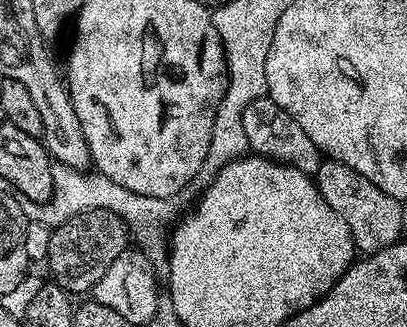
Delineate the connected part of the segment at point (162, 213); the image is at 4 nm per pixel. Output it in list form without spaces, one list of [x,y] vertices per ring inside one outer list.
[[[53,163],[52,166],[52,199],[43,204],[31,202],[23,205],[25,217],[48,218],[53,216],[57,225],[74,217],[81,209],[105,208],[124,220],[130,229],[131,235],[138,243],[139,251],[148,255],[153,265],[160,266],[166,260],[166,228],[164,224],[171,225],[177,219],[177,201],[172,198],[150,198],[142,194],[134,194],[134,190],[126,190],[126,186],[118,186],[118,182],[110,182],[108,176],[102,176],[92,170],[85,174],[79,168],[71,168],[65,164]]]

